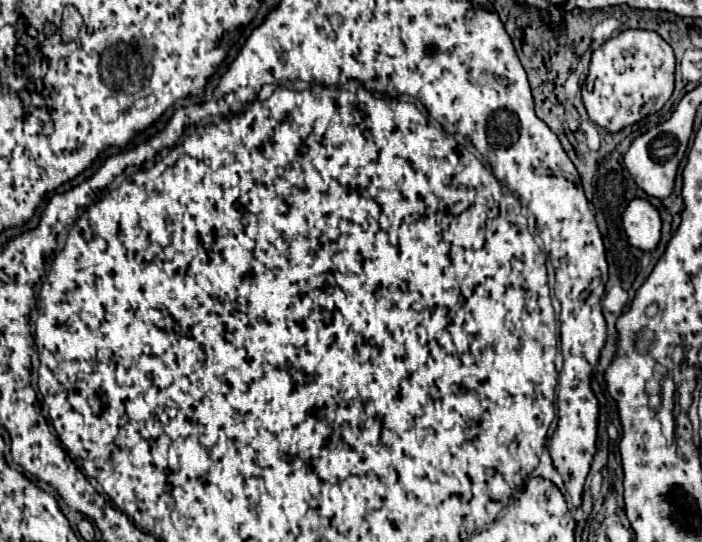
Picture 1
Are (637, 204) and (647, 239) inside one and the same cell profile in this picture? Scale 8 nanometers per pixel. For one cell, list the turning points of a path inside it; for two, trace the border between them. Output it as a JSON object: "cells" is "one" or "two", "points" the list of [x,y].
{"cells":"one","points":[[644,221]]}

